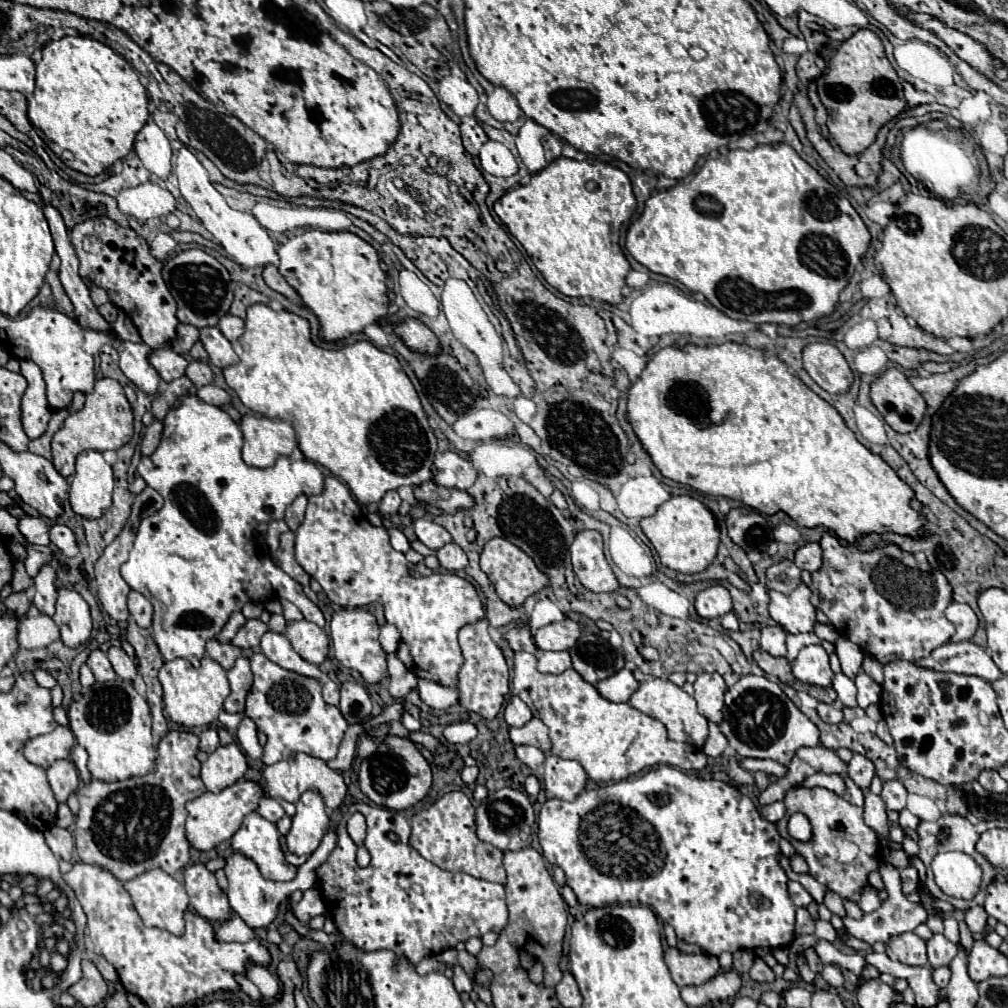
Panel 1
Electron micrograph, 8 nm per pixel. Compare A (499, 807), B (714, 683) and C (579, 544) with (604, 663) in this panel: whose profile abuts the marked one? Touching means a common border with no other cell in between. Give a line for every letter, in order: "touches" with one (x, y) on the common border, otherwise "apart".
A: apart
B: apart
C: apart

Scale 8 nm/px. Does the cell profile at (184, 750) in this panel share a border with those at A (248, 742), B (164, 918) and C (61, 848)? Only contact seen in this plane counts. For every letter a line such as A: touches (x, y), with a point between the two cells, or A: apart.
A: apart
B: touches (150, 870)
C: touches (74, 843)

